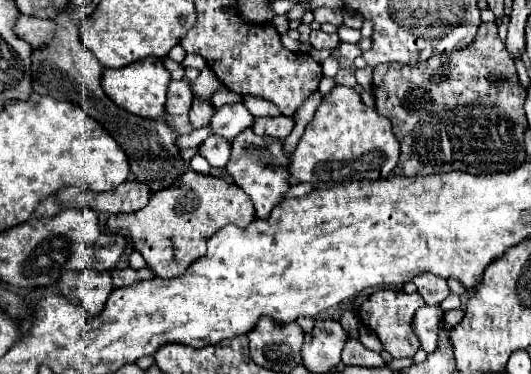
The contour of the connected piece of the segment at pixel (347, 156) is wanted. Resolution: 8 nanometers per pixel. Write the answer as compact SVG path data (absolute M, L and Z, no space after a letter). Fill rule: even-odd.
M335 86L317 108L313 120L305 126L305 132L299 140L299 144L293 150L289 170L291 176L299 182L309 182L313 188L329 188L347 184L353 180L379 180L387 178L391 170L397 166L399 160L399 142L393 134L393 124L383 114L377 114L375 108L369 108L363 104L361 96L353 88Z

